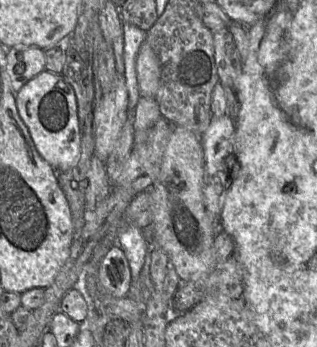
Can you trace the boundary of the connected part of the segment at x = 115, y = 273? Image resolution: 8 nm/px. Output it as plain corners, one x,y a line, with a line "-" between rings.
113,244
103,256
98,279
103,289
115,298
128,295
131,286
131,270
124,251

